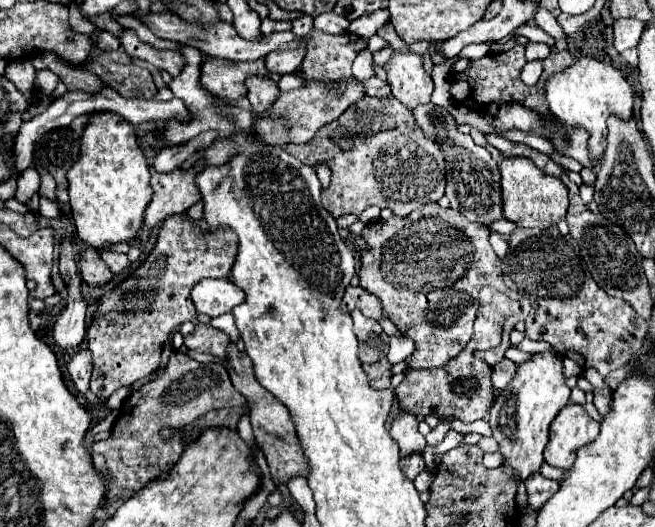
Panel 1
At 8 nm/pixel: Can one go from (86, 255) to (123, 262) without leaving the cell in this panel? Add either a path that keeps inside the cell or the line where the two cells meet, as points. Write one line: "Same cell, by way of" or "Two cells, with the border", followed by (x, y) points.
Two cells, with the border (100, 250), (100, 257), (102, 258), (102, 261), (109, 267), (109, 270), (111, 270), (111, 272), (114, 274)

